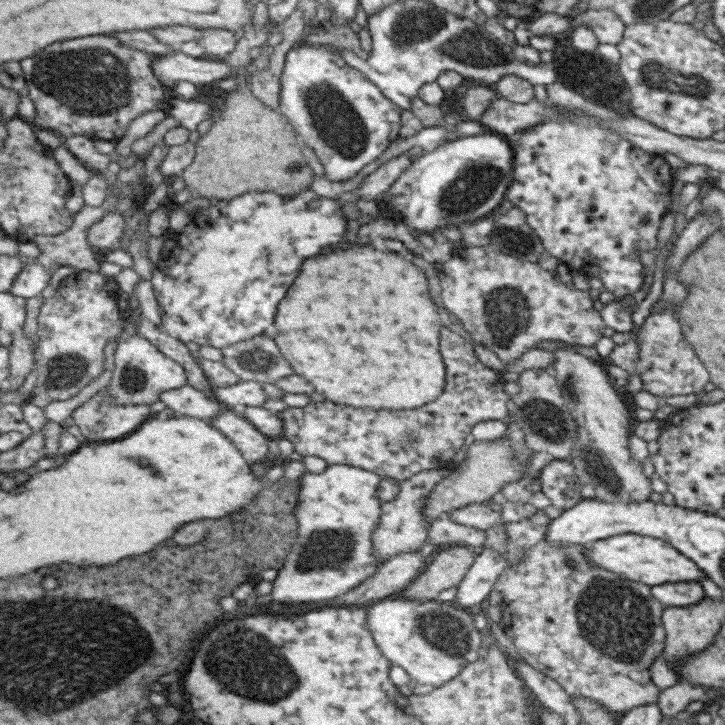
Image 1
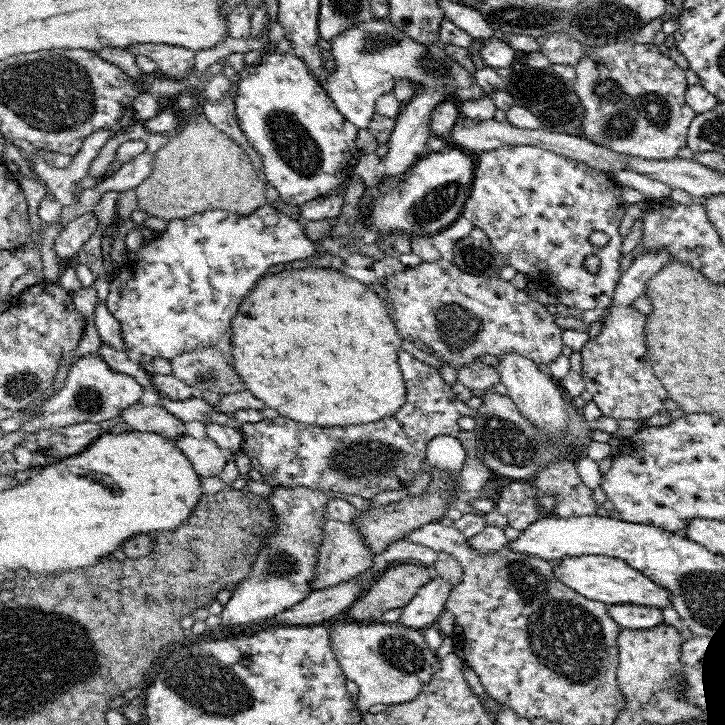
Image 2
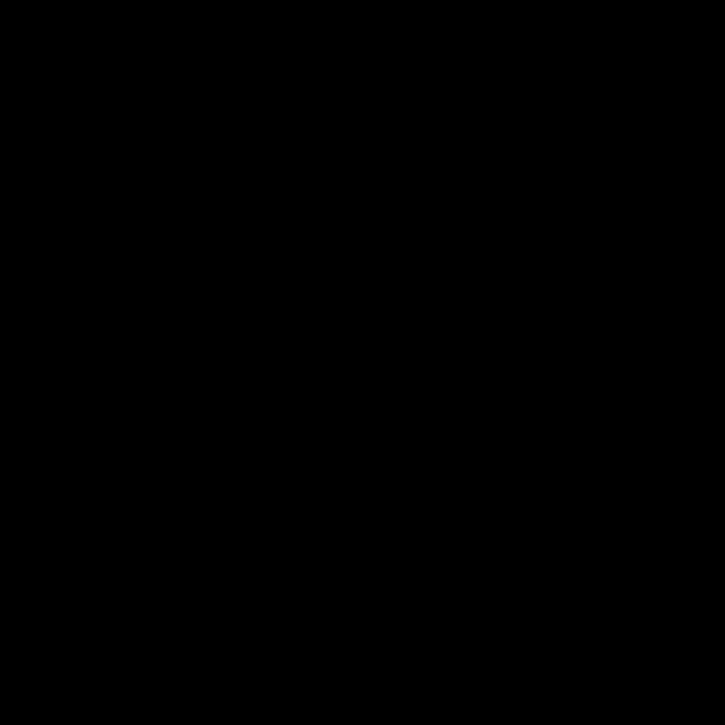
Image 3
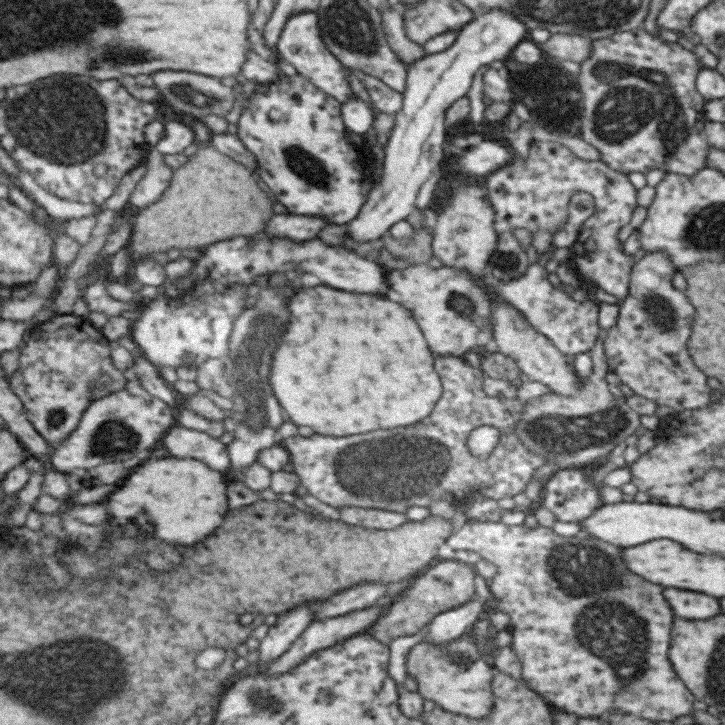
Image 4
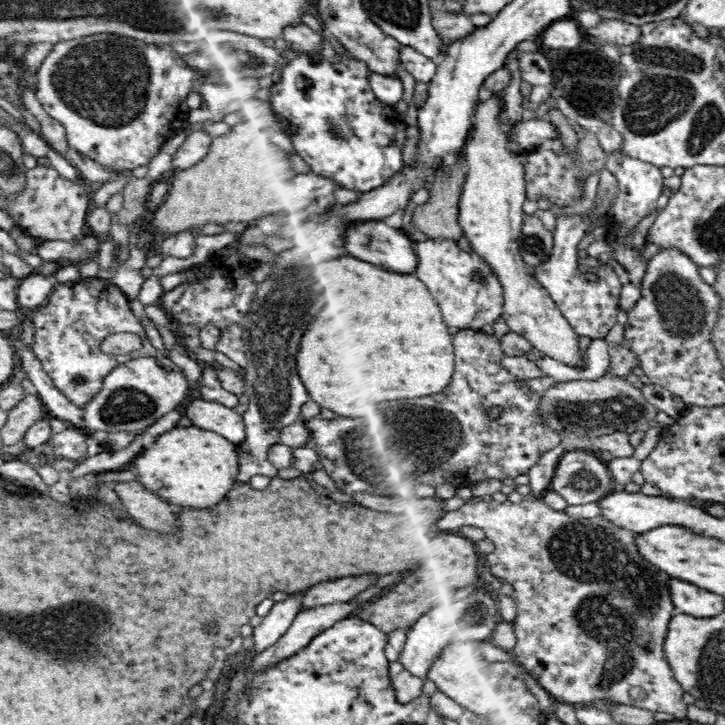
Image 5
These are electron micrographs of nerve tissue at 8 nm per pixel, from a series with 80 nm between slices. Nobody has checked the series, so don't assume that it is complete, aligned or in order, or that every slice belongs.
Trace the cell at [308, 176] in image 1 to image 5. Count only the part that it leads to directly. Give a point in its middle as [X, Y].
[246, 177]

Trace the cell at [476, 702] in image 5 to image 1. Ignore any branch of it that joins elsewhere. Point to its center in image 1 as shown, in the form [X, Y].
[433, 641]

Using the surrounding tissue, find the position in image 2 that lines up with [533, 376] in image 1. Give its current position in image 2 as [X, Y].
[488, 394]

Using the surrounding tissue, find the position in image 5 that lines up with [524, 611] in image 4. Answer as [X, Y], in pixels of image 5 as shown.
[522, 591]

